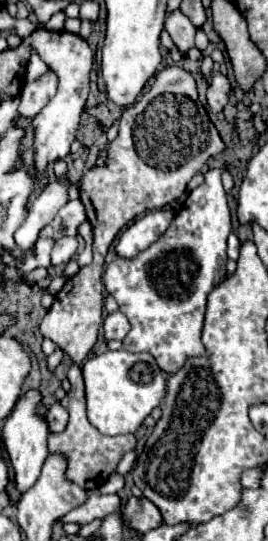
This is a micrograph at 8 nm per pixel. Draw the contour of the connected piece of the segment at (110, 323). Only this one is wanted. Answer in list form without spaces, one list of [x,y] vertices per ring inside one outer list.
[[[115,311],[111,315],[105,317],[103,323],[103,331],[105,331],[105,339],[125,339],[125,335],[129,333],[129,321],[121,311]]]

